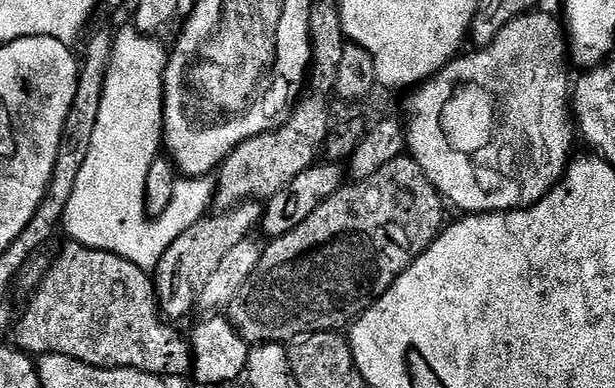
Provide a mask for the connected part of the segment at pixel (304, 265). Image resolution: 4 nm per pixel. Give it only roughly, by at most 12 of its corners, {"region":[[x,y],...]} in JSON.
{"region":[[412,157],[264,248],[246,343],[344,332],[447,226]]}

